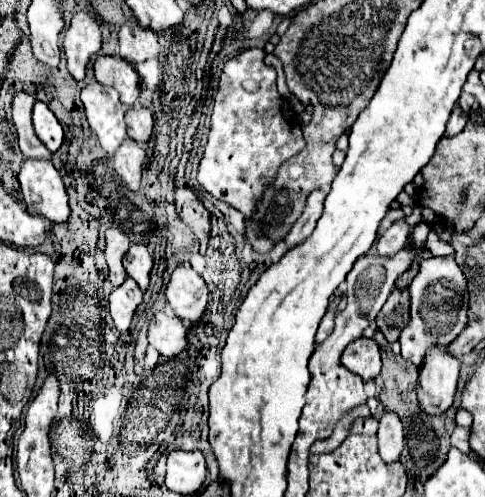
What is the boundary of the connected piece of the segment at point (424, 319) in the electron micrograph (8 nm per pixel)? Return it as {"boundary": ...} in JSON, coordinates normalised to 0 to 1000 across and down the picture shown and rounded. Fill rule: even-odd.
{"boundary":[[[934,515],[913,519],[880,519],[864,531],[864,551],[852,559],[843,575],[847,596],[847,640],[823,676],[827,716],[856,736],[872,732],[876,708],[885,696],[901,692],[901,676],[946,676],[963,656],[967,632],[967,584],[963,559],[942,535]]]}

